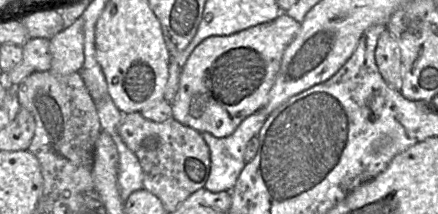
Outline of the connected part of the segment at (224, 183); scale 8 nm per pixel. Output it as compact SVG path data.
M264 106L247 117L228 137L217 138L210 133L201 133L210 151L210 172L205 189L231 192L246 164L244 152L247 143L258 135L267 116Z

